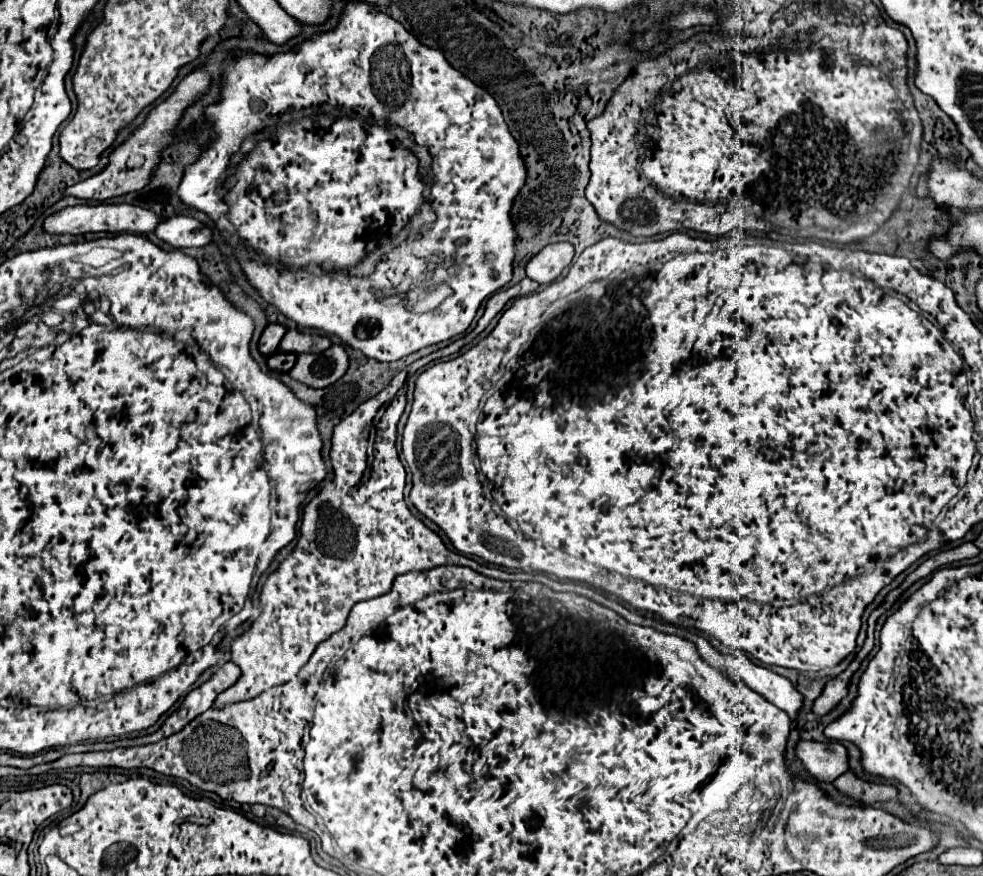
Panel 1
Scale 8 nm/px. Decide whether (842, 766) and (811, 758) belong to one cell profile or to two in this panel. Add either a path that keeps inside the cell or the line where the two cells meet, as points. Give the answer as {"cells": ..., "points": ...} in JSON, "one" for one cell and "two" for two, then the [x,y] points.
{"cells":"one","points":[[825,764]]}

